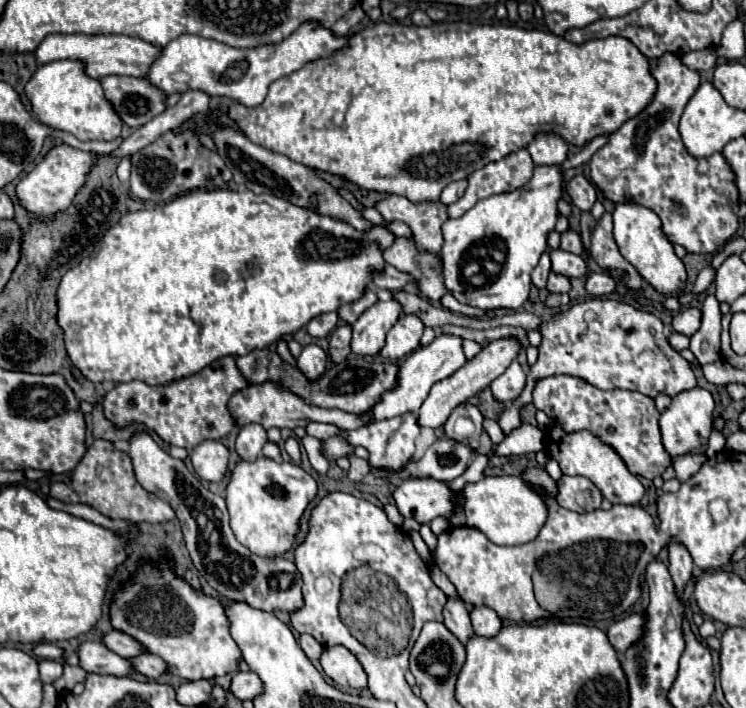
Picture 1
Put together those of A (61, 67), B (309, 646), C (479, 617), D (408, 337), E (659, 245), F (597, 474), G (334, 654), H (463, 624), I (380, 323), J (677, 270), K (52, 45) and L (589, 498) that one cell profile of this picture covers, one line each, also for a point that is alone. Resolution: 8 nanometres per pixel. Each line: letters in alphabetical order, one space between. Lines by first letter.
A
B
C
D
E J
F
G
H
I
K
L

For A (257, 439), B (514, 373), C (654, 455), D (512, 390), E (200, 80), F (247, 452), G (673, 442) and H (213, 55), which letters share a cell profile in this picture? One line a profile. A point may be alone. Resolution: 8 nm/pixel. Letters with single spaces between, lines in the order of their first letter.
A F
B D
C
E H
G

